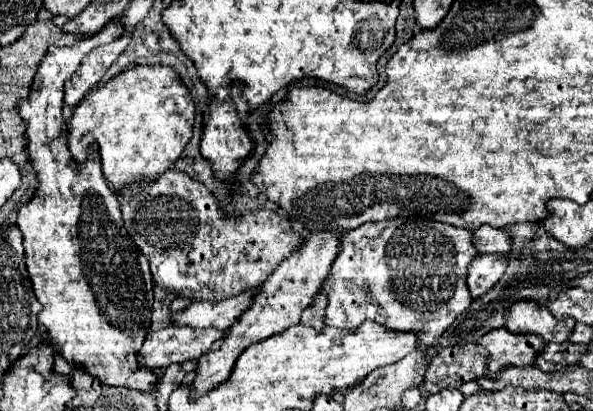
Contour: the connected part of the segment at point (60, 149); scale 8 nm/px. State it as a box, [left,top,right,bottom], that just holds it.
[17,18,157,392]

